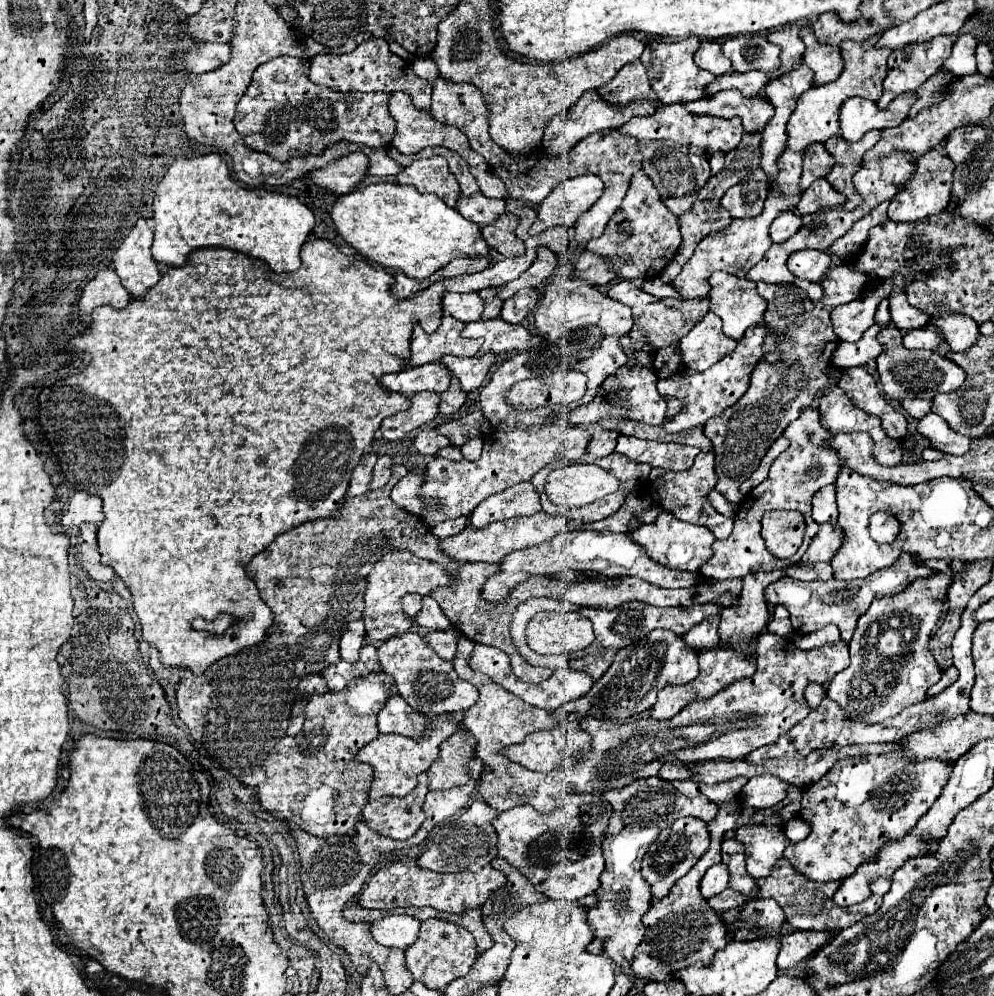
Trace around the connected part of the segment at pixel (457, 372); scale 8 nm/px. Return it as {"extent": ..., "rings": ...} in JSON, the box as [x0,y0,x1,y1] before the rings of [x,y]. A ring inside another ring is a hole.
{"extent":[442,353,496,393],"rings":[[[486,353],[482,357],[446,355],[446,357],[442,357],[442,363],[452,371],[454,377],[460,379],[462,391],[470,393],[484,383],[490,367],[496,363],[496,355],[494,353]]]}

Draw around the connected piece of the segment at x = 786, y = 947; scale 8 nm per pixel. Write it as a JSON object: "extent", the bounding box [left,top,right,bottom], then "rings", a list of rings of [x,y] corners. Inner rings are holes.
{"extent":[778,931,832,969],"rings":[[[792,931],[782,935],[780,939],[780,953],[778,953],[778,969],[790,969],[804,961],[810,953],[818,951],[832,933],[826,931]]]}

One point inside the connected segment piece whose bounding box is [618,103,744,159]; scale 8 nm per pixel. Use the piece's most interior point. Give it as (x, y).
(704, 136)

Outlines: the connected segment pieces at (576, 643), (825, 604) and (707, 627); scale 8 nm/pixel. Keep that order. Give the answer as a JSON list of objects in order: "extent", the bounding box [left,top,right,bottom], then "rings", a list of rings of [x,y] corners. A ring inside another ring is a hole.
[{"extent":[526,613,594,655],"rings":[[[538,613],[526,625],[526,641],[540,655],[574,653],[594,641],[594,631],[580,613]]]},{"extent":[764,555,932,641],"rings":[[[900,555],[898,563],[890,565],[888,569],[876,571],[874,575],[866,579],[854,579],[854,581],[832,579],[828,583],[804,583],[790,577],[782,577],[776,583],[770,583],[764,595],[766,595],[766,601],[770,601],[772,605],[784,605],[788,609],[792,627],[798,635],[806,635],[806,633],[826,627],[828,623],[834,623],[840,627],[842,639],[850,641],[858,617],[868,611],[872,599],[882,597],[882,595],[894,595],[896,591],[902,591],[906,585],[910,585],[914,579],[928,577],[930,573],[932,573],[930,569],[914,563],[910,555]]]},{"extent":[682,613,720,651],"rings":[[[720,613],[712,615],[710,619],[704,619],[698,627],[692,627],[692,631],[688,631],[682,639],[686,639],[686,643],[698,651],[714,649],[718,645],[718,623]]]}]

